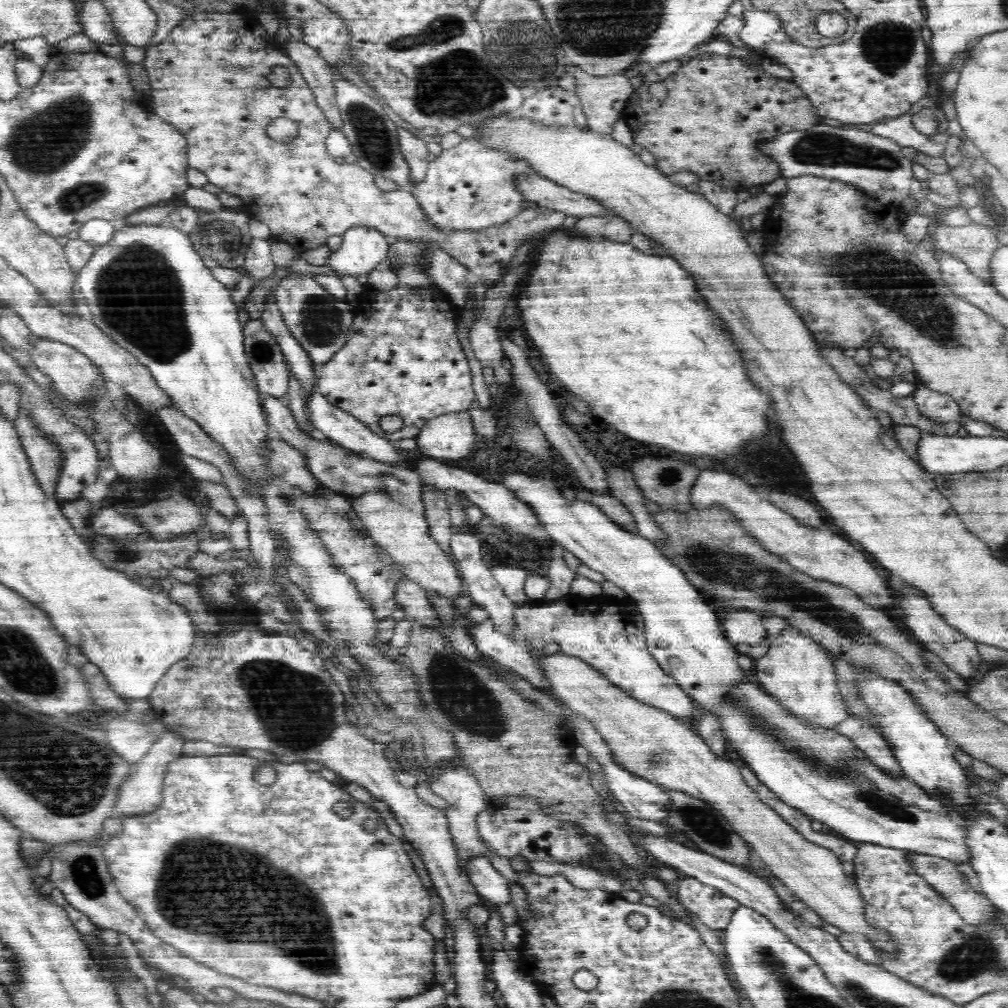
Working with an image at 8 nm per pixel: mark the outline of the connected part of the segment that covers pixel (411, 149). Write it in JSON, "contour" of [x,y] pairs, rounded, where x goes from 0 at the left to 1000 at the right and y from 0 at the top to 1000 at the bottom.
{"contour":[[[395,128],[396,146],[404,163],[404,181],[407,185],[422,180],[426,166],[424,142],[404,128]]]}

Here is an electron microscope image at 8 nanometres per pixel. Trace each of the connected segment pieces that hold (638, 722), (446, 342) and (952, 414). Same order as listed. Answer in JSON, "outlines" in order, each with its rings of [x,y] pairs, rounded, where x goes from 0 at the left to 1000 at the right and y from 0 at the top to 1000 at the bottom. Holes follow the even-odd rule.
{"outlines":[[[[535,645],[530,648],[543,667],[555,694],[587,715],[610,760],[638,774],[652,777],[665,786],[676,785],[706,799],[709,804],[720,811],[720,814],[728,821],[729,826],[750,843],[752,849],[759,855],[760,861],[772,870],[789,889],[809,903],[815,912],[834,923],[842,921],[842,923],[855,925],[863,934],[869,933],[870,938],[880,939],[882,938],[879,930],[866,929],[863,922],[859,921],[859,917],[855,914],[855,894],[853,894],[848,875],[837,872],[835,856],[825,841],[800,833],[766,802],[760,800],[751,790],[751,786],[738,777],[733,757],[709,752],[698,733],[690,724],[688,725],[686,719],[683,720],[683,718],[673,715],[661,705],[638,699],[629,694],[625,689],[617,687],[617,684],[605,679],[599,672],[593,671],[593,668],[586,667],[581,660],[577,659],[577,656],[569,652],[556,651],[554,647],[550,651],[540,651],[540,649],[535,649]]],[[[401,239],[394,241],[392,249],[396,252],[396,260],[401,268],[395,269],[395,282],[393,285],[381,290],[381,294],[377,292],[373,296],[373,300],[369,302],[359,302],[352,306],[351,316],[350,316],[350,331],[345,337],[345,340],[339,347],[335,347],[329,357],[321,363],[321,365],[315,367],[317,374],[314,375],[313,385],[325,396],[329,402],[341,407],[343,410],[347,411],[348,414],[353,415],[359,422],[363,422],[363,425],[367,429],[383,436],[387,439],[394,439],[399,435],[412,435],[418,430],[418,427],[429,415],[436,413],[437,411],[441,411],[447,408],[458,408],[467,406],[468,399],[471,395],[470,388],[468,386],[468,370],[466,369],[466,363],[464,362],[464,356],[462,356],[462,351],[460,351],[457,342],[455,341],[453,330],[451,329],[450,317],[451,312],[448,310],[448,302],[442,298],[442,296],[432,296],[431,288],[434,285],[423,275],[423,272],[418,266],[414,266],[413,259],[411,259],[411,252],[417,248],[417,246],[423,246],[424,242],[420,240],[409,240]],[[383,412],[393,412],[399,416],[401,420],[396,427],[393,429],[385,430],[377,424],[377,416]]],[[[913,379],[910,388],[905,391],[906,397],[913,404],[913,410],[923,414],[932,414],[932,417],[950,418],[950,411],[953,410],[951,402],[941,391],[935,391],[923,387]]]]}

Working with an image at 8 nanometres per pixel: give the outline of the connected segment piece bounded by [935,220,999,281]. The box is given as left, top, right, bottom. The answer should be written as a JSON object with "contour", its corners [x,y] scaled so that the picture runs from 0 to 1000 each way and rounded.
{"contour":[[[967,219],[958,220],[958,222],[937,223],[931,221],[928,225],[929,246],[934,251],[948,257],[965,270],[967,274],[980,279],[979,257],[990,244],[991,239],[983,225],[970,222]]]}

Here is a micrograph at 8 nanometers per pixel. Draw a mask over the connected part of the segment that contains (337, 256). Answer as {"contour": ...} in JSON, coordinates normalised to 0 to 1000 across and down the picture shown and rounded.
{"contour":[[[353,220],[349,224],[345,224],[339,234],[340,241],[333,250],[327,251],[325,254],[325,263],[331,269],[336,269],[352,276],[361,271],[364,273],[366,269],[375,264],[375,261],[381,258],[381,254],[383,254],[383,250],[385,250],[385,245],[387,244],[387,240],[385,240],[381,229],[375,228],[373,224],[367,224],[363,220]]]}

